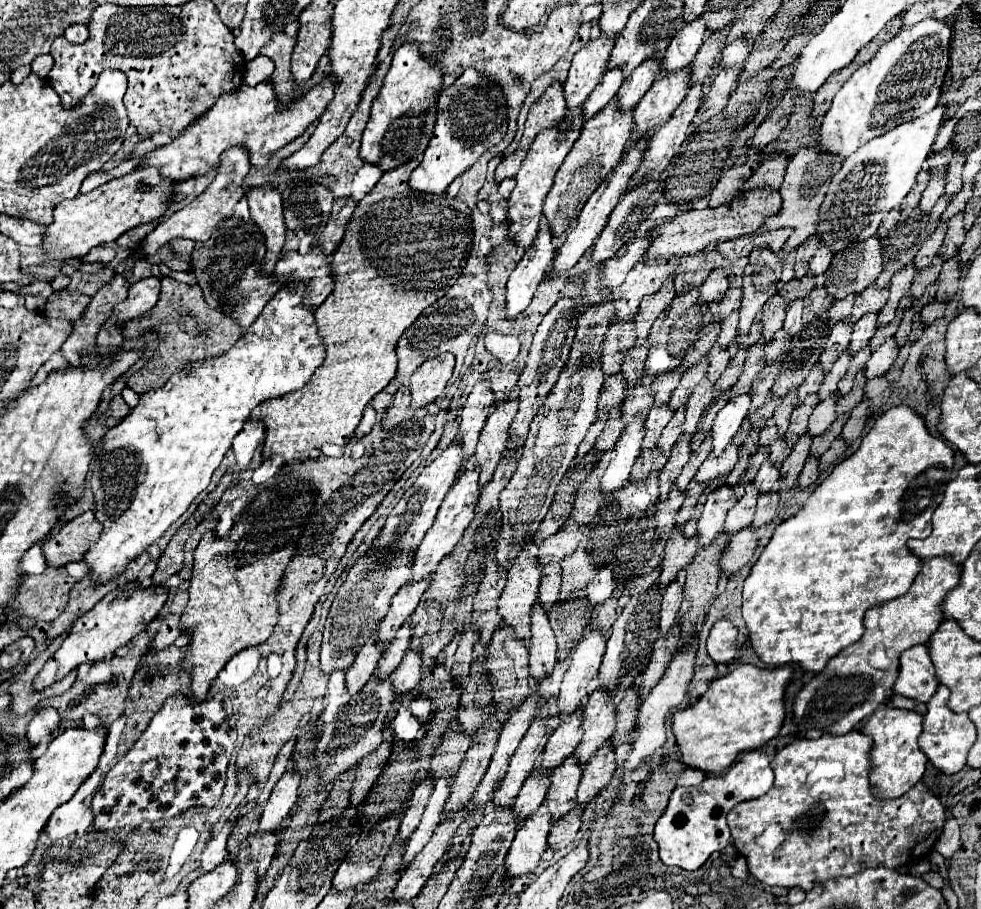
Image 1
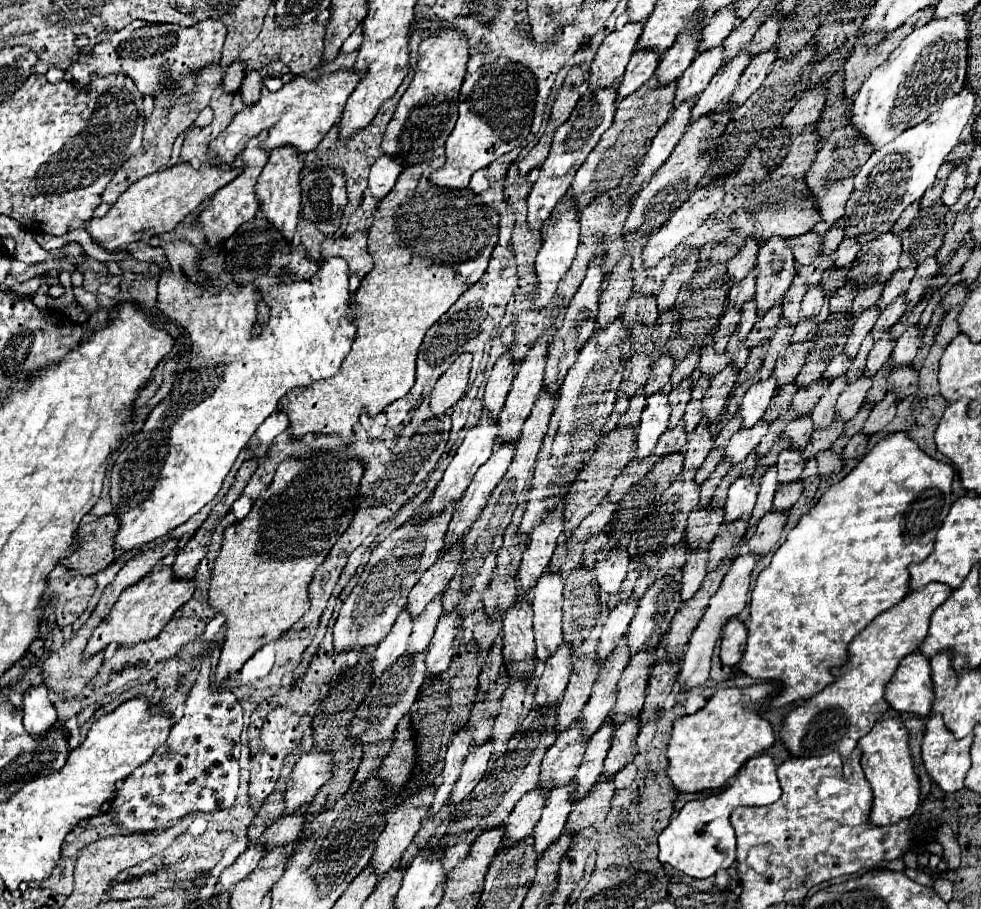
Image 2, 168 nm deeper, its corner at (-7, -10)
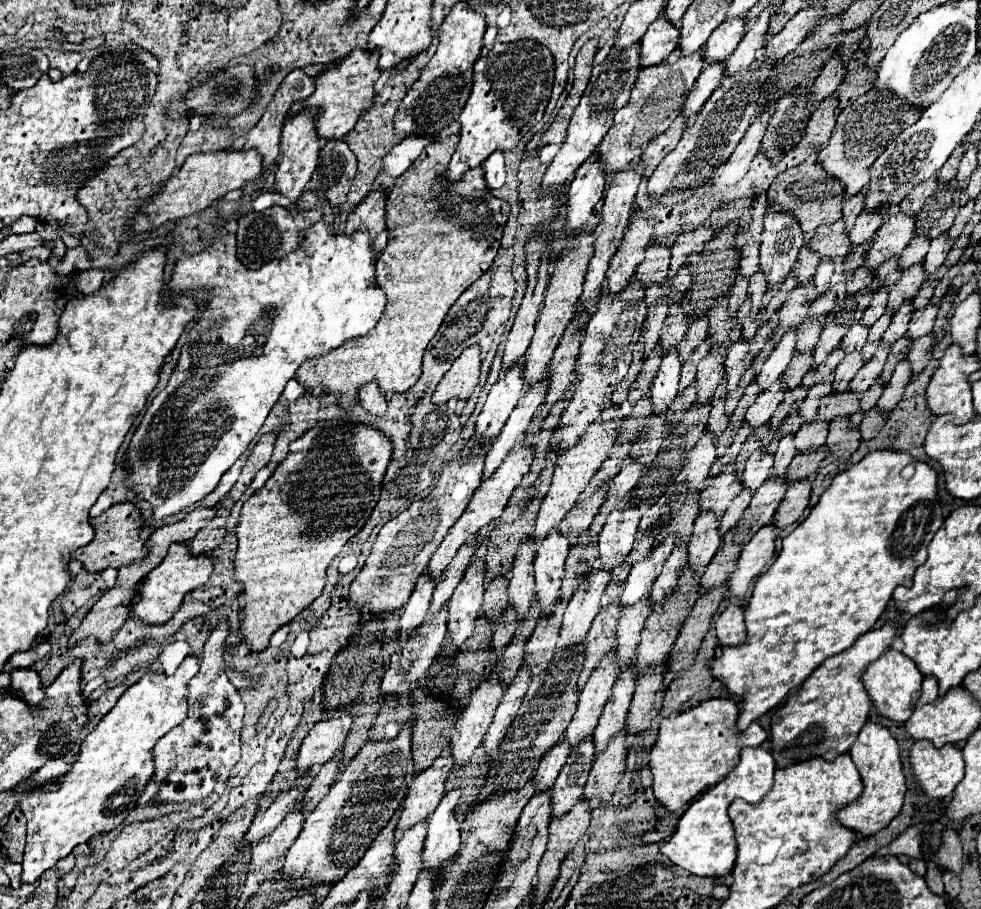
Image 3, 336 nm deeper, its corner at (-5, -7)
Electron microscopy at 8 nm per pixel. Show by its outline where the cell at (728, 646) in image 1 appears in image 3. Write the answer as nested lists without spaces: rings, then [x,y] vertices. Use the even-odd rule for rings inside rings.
[[[730,602],[724,608],[724,612],[716,618],[716,634],[722,646],[738,646],[744,642],[746,626],[740,604]]]

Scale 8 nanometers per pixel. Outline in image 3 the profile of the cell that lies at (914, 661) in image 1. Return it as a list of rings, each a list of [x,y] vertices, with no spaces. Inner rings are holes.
[[[888,648],[888,652],[884,652],[878,660],[868,664],[868,668],[862,674],[864,688],[866,688],[874,708],[878,710],[878,714],[884,718],[890,718],[894,722],[906,722],[908,716],[912,714],[912,704],[916,704],[916,696],[920,696],[922,678],[924,676],[916,668],[916,664],[894,648]]]

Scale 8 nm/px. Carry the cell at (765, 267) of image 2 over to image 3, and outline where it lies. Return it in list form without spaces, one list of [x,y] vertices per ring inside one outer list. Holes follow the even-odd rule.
[[[774,208],[766,210],[760,264],[770,286],[780,284],[792,270],[798,250],[804,244],[804,232],[794,214]]]

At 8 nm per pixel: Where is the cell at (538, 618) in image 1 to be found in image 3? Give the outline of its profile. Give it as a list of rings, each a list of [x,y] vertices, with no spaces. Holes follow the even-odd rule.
[[[552,528],[538,546],[538,554],[534,558],[534,572],[538,590],[536,596],[540,600],[542,614],[554,610],[558,602],[560,584],[564,578],[564,560],[568,556],[568,550],[570,550],[568,538],[562,536],[558,528]]]

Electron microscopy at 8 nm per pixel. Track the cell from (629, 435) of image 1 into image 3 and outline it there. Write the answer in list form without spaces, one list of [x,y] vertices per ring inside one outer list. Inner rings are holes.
[[[672,348],[662,358],[660,370],[658,370],[654,384],[652,384],[652,402],[654,402],[656,414],[662,414],[668,408],[668,404],[676,398],[678,382],[680,382],[680,370],[682,370],[682,362],[678,358],[678,350]]]

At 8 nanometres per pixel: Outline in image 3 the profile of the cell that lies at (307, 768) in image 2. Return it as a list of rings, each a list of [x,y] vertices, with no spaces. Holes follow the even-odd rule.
[[[336,710],[330,716],[324,716],[304,738],[298,754],[298,774],[302,776],[308,770],[320,768],[328,762],[344,744],[352,724],[352,714]]]

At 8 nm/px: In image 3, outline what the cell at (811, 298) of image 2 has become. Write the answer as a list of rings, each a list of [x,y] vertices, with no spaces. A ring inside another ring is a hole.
[[[822,258],[818,264],[818,270],[814,274],[814,286],[820,292],[826,292],[830,288],[830,278],[834,274],[834,260],[832,258]]]

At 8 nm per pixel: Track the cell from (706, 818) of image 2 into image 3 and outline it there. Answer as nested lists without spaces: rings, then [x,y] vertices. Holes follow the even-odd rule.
[[[744,748],[740,752],[738,766],[726,774],[718,784],[710,786],[704,794],[700,794],[694,804],[680,816],[676,832],[666,840],[662,846],[662,852],[680,868],[696,874],[696,876],[708,876],[708,878],[722,878],[728,876],[734,868],[736,860],[736,840],[734,840],[734,828],[728,818],[728,806],[736,798],[744,798],[746,802],[760,802],[764,794],[772,786],[776,764],[770,752],[764,748]]]

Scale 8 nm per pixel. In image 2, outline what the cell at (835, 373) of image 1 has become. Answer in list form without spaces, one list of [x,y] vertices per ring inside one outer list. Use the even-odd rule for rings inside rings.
[[[868,335],[868,337],[862,341],[862,345],[860,345],[858,355],[852,359],[850,369],[846,371],[846,385],[852,385],[856,379],[860,379],[860,377],[862,377],[864,367],[866,367],[866,357],[868,357],[868,353],[870,353],[872,345],[874,345],[874,339]]]

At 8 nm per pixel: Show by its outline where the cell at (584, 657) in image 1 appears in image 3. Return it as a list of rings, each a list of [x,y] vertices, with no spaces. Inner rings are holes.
[[[668,534],[664,538],[662,544],[658,544],[648,556],[644,556],[640,562],[636,562],[624,582],[624,590],[622,590],[622,608],[628,608],[632,604],[636,604],[636,600],[640,600],[640,596],[648,594],[652,590],[652,584],[656,582],[664,562],[668,560],[672,548],[674,548],[674,534]]]

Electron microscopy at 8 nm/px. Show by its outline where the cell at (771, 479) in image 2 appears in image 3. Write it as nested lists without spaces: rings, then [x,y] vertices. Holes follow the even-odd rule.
[[[788,434],[780,440],[778,450],[774,454],[774,466],[772,466],[772,476],[780,476],[780,472],[786,472],[790,466],[792,458],[796,456],[796,446],[794,446],[794,434]]]

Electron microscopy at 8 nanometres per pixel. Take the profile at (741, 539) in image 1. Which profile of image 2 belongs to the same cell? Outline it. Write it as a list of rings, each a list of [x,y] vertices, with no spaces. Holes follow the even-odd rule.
[[[770,509],[762,517],[762,521],[754,527],[754,531],[750,531],[746,535],[744,551],[754,553],[756,557],[764,557],[766,553],[770,553],[780,539],[784,523],[786,523],[786,515],[776,511],[776,509]]]

